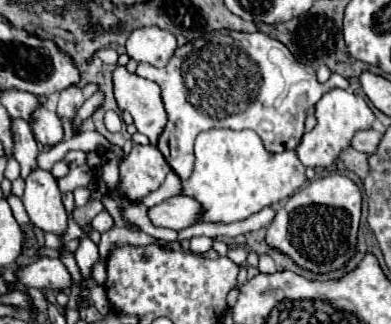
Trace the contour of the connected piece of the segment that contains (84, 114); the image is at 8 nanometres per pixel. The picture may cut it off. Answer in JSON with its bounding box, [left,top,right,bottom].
[73,92,103,132]

